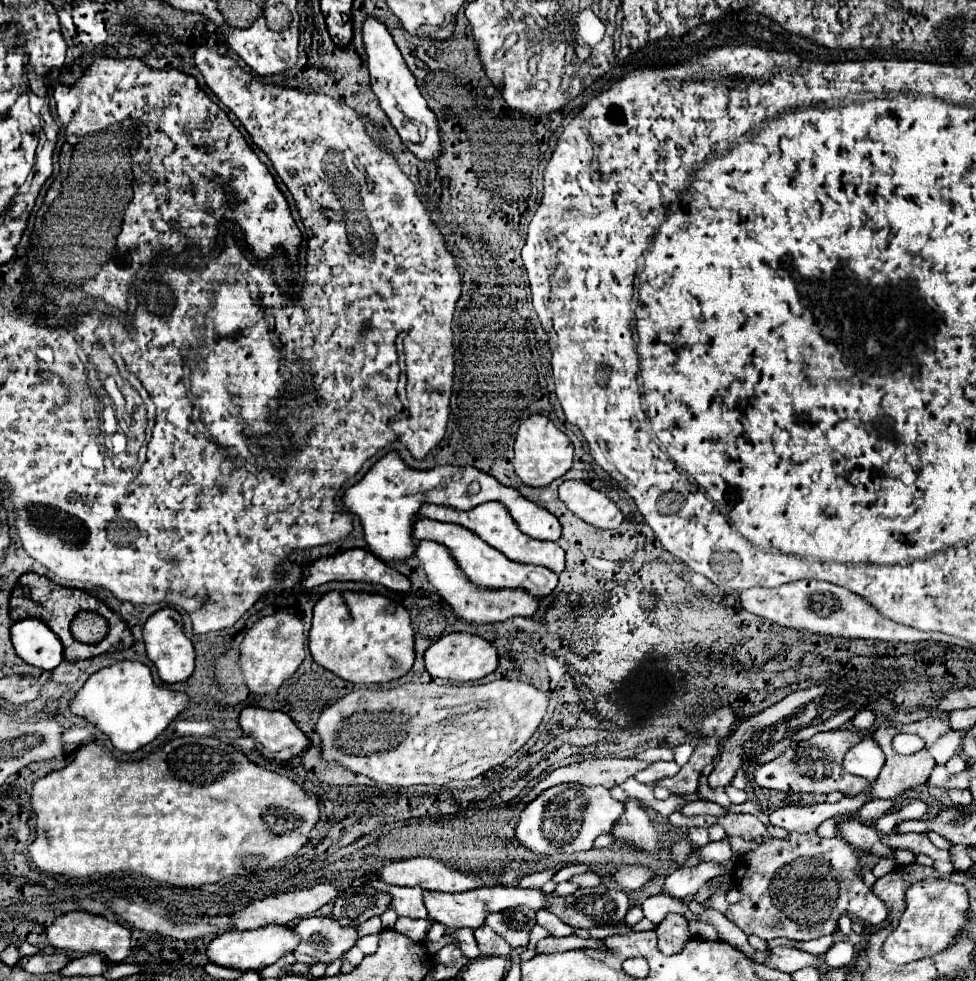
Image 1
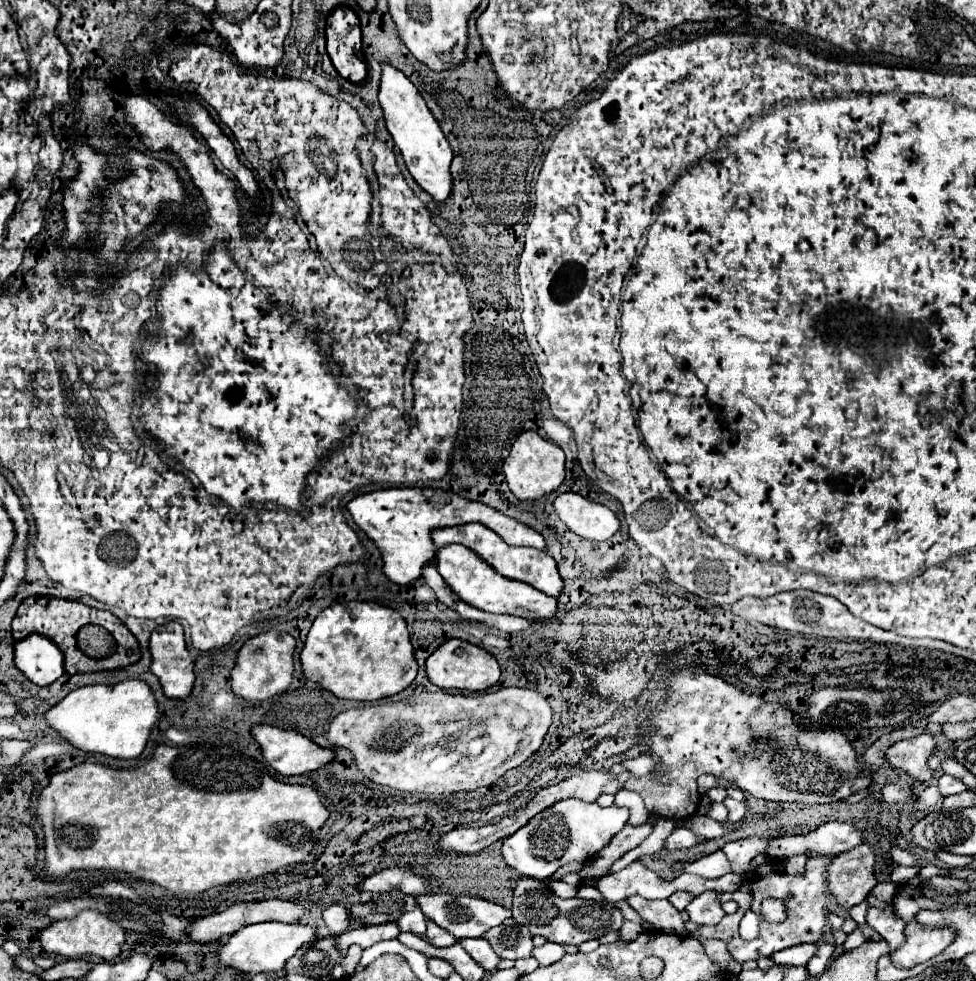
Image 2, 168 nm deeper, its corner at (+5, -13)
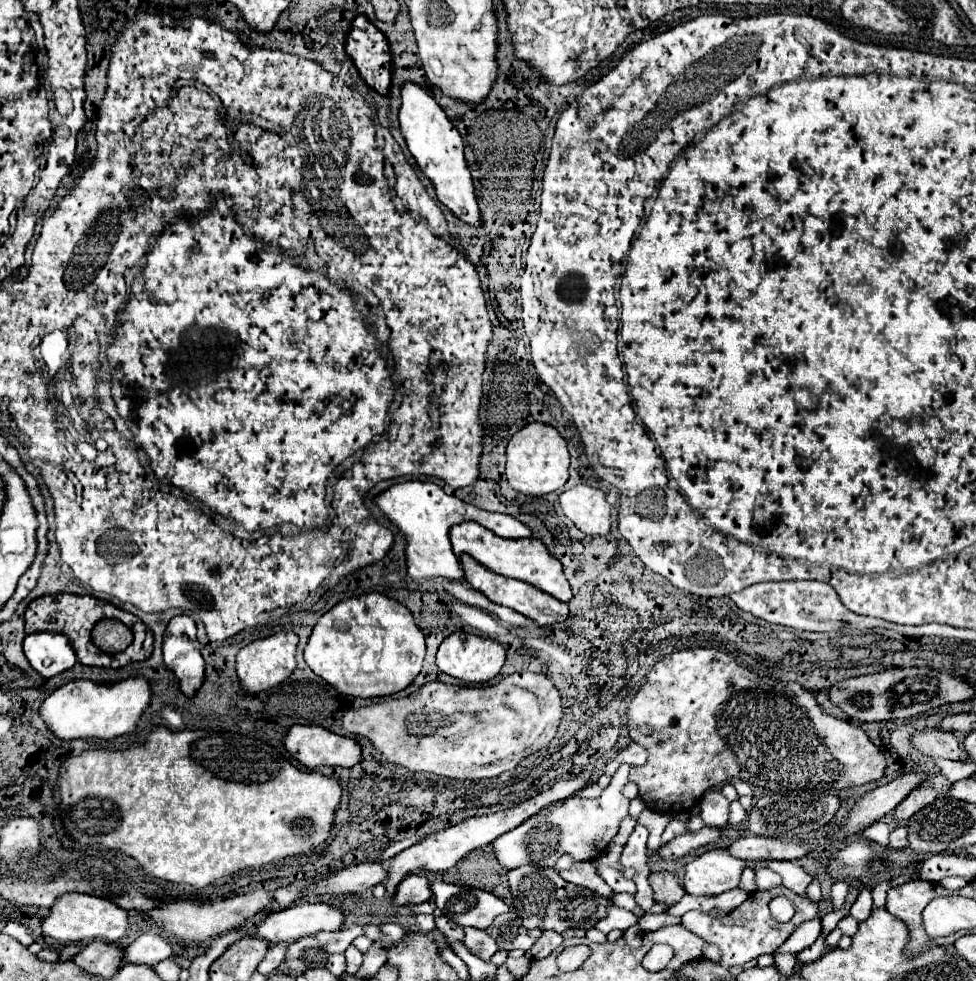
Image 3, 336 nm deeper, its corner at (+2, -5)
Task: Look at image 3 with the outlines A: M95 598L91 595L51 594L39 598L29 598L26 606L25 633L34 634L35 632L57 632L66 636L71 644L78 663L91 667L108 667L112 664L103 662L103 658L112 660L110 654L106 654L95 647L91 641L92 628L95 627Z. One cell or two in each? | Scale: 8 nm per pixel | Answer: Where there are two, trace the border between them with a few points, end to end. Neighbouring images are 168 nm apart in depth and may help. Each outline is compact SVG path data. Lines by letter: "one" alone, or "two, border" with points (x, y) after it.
A: one

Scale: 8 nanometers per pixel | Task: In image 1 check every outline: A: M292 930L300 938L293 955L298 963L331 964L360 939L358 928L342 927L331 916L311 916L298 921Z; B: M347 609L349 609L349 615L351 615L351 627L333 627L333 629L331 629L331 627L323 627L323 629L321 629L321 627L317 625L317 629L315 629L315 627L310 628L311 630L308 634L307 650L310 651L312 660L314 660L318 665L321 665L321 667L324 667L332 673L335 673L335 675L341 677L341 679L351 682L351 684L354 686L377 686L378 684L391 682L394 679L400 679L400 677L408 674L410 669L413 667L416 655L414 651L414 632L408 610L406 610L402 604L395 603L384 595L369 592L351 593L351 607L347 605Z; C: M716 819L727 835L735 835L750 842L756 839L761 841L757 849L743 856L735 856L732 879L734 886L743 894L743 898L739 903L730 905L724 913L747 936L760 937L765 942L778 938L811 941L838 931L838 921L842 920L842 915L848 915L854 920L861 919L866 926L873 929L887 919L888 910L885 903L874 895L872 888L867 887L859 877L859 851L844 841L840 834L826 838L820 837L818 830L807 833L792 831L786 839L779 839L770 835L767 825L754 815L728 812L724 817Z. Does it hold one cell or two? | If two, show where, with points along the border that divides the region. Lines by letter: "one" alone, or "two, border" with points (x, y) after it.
A: one
B: one
C: one

